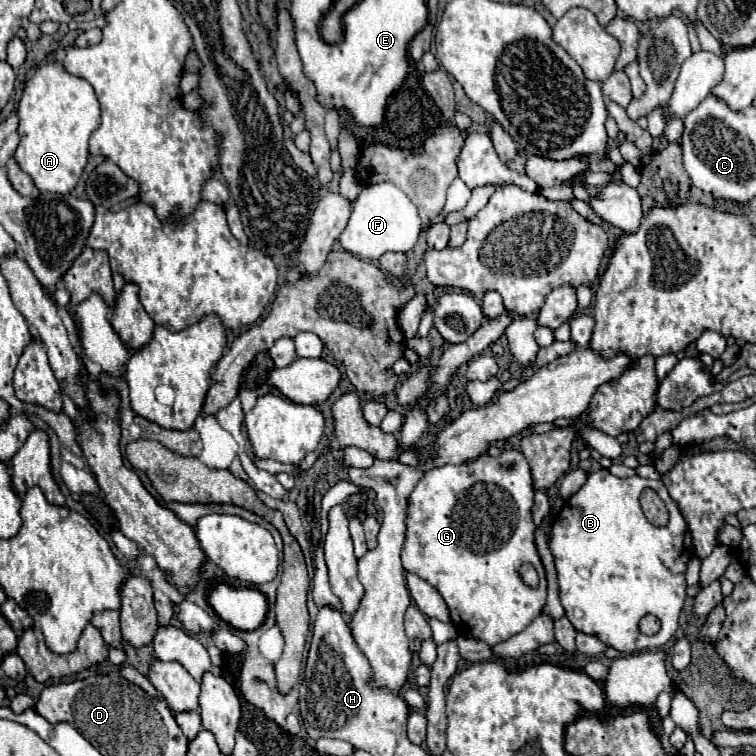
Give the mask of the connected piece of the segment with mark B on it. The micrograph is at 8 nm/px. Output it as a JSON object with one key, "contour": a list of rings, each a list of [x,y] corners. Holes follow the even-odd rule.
{"contour":[[[608,469],[588,473],[586,483],[572,497],[566,499],[562,511],[556,515],[550,529],[548,547],[554,555],[554,563],[558,571],[560,601],[568,621],[574,625],[576,631],[594,635],[600,641],[604,641],[608,647],[614,647],[620,653],[628,653],[628,655],[634,651],[658,649],[674,637],[678,629],[678,617],[686,601],[684,571],[688,561],[694,557],[694,545],[692,545],[692,535],[688,533],[686,521],[676,501],[672,501],[670,493],[666,491],[660,479],[658,481],[642,479],[638,475],[620,479],[612,475]],[[646,487],[652,487],[664,499],[666,509],[670,513],[668,525],[656,527],[648,523],[648,519],[644,517],[638,499]],[[646,613],[656,615],[662,623],[662,629],[652,637],[640,633],[638,629],[638,623]]]}

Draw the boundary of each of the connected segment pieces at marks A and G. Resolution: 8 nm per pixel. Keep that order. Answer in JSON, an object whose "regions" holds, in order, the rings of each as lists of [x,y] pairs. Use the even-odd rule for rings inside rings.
{"regions":[[[[42,61],[26,79],[16,113],[20,119],[20,145],[14,153],[18,165],[32,175],[40,193],[70,193],[86,167],[88,139],[100,127],[100,107],[92,85],[68,73],[60,61]]],[[[504,449],[500,457],[480,455],[472,463],[432,469],[412,491],[408,533],[402,549],[404,569],[428,581],[444,597],[452,615],[452,625],[462,637],[482,639],[494,647],[526,629],[542,613],[546,601],[546,575],[534,545],[532,503],[534,485],[530,467],[524,455],[514,449]],[[522,563],[529,563],[538,571],[540,585],[536,589],[520,581],[518,567]]]]}

